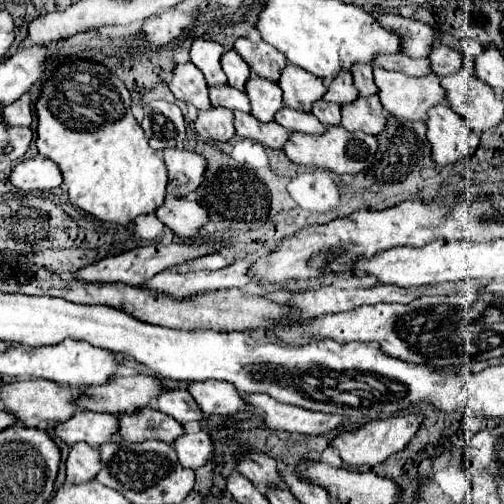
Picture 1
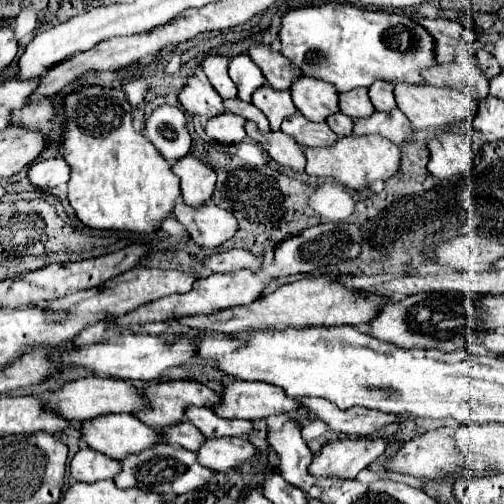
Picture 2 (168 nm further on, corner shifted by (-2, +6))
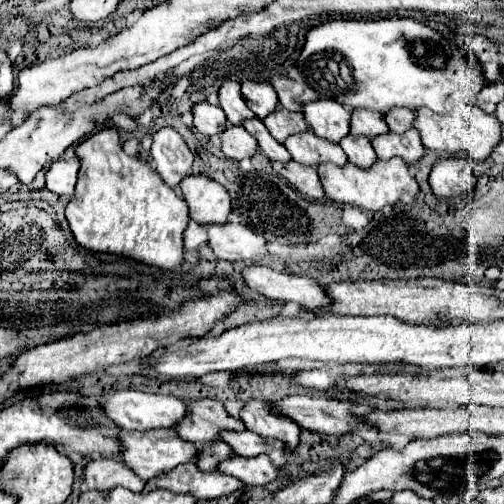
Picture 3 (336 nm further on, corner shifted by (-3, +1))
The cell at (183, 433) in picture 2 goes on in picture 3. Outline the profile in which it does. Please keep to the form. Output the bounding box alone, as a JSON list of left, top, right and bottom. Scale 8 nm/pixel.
[198,442,234,472]

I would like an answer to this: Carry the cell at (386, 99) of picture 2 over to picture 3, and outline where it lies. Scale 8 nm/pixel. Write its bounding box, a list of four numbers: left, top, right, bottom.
[386,108,416,134]

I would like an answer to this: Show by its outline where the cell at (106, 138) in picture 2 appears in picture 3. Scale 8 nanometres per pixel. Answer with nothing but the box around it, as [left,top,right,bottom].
[66,128,188,270]

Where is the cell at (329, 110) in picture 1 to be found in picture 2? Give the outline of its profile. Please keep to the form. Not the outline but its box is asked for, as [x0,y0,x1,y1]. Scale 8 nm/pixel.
[327,113,353,137]

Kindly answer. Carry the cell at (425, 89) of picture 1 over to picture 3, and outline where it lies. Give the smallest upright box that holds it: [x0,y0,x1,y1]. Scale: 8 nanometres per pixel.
[414,106,502,162]

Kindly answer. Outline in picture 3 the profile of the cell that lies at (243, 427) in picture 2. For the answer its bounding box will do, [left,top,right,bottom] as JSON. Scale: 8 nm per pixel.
[222,430,286,456]

